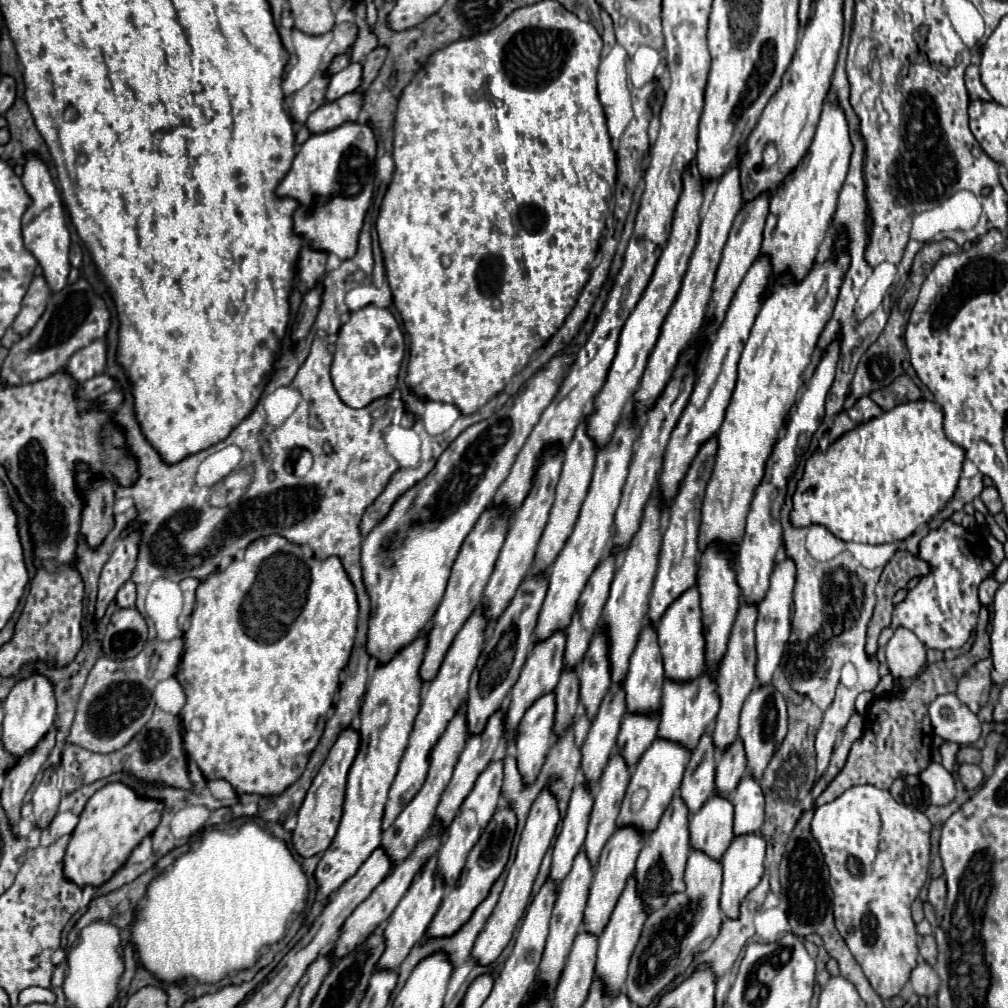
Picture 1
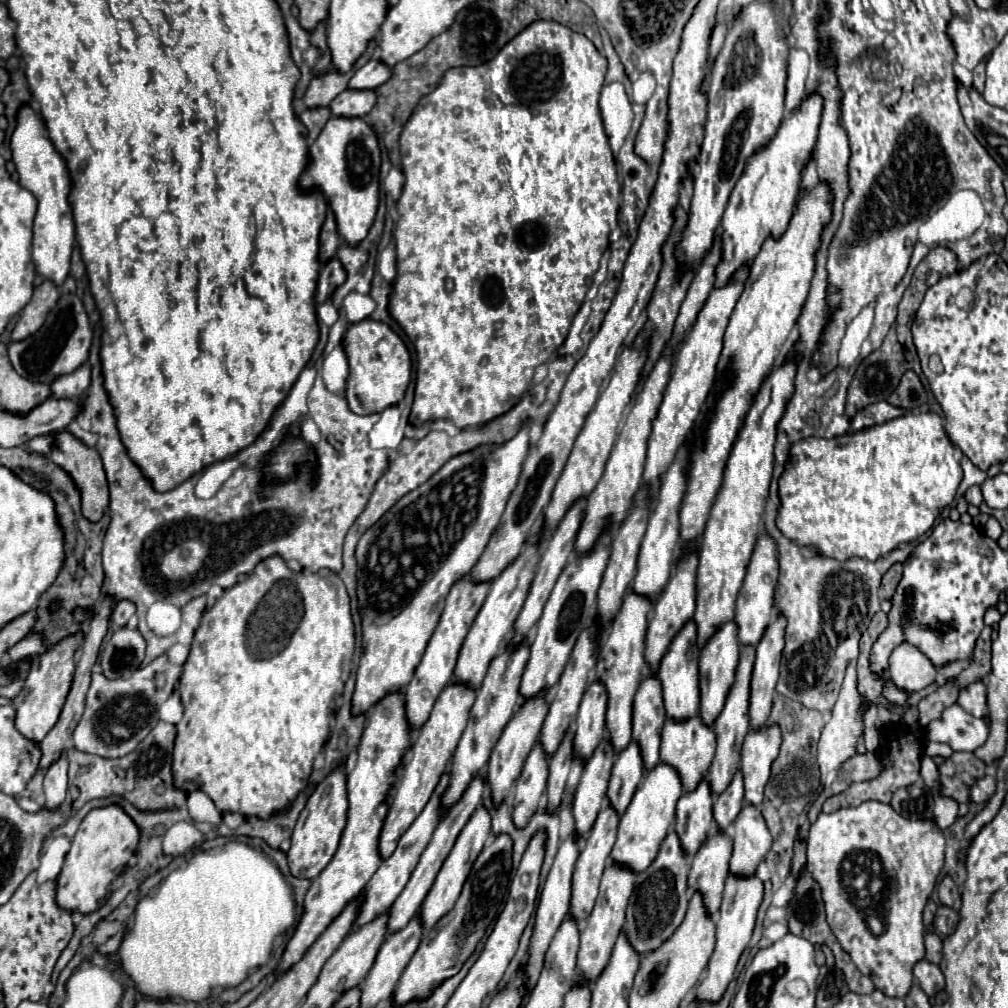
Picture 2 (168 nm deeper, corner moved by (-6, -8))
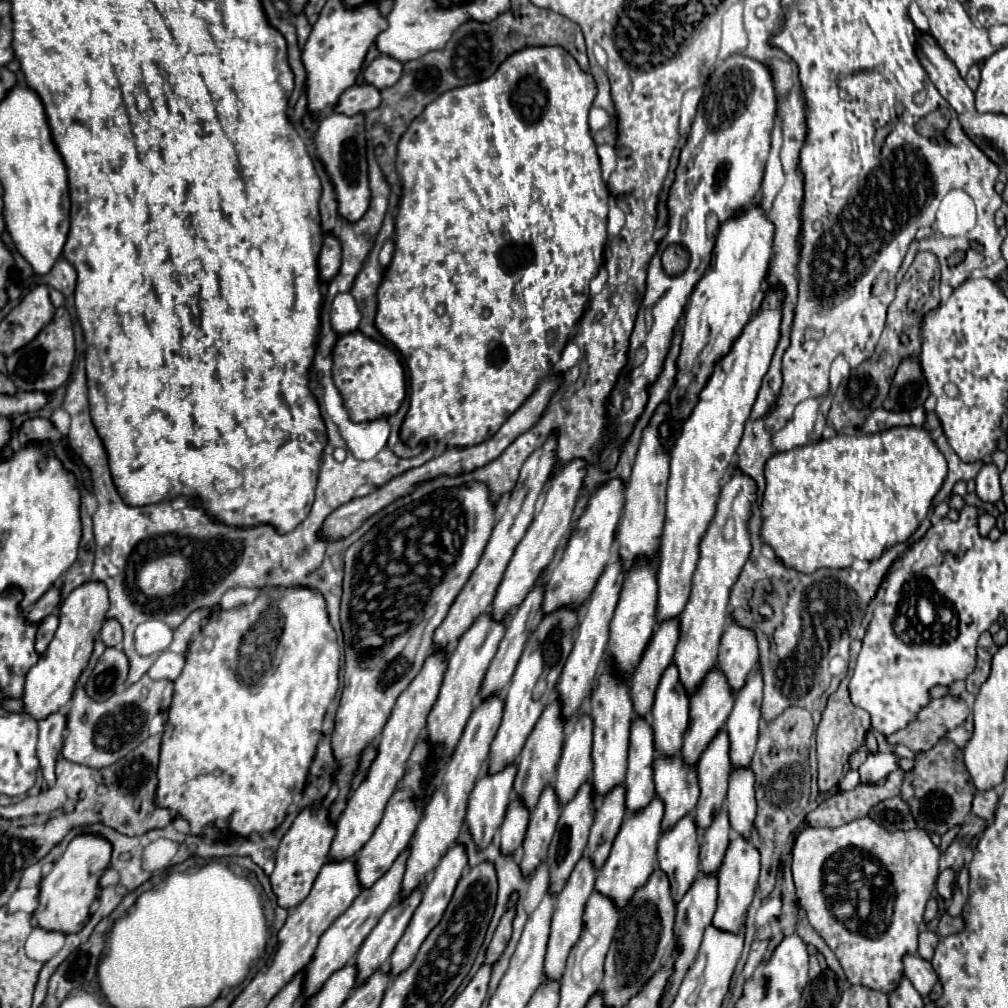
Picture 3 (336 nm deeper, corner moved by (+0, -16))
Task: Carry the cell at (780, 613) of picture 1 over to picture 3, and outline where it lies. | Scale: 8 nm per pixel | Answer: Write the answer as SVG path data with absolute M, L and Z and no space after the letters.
M755 670L749 684L735 694L735 706L725 726L729 734L729 758L733 768L747 768L751 764L751 756L755 754L761 720L761 696L763 680L759 670Z

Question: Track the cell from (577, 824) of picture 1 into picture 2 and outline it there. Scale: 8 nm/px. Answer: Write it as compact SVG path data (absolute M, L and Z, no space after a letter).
M569 834L565 838L565 842L559 846L559 852L555 856L553 868L549 870L549 876L545 880L543 892L541 892L541 900L537 906L537 922L535 922L535 932L531 938L531 946L529 946L529 958L527 958L527 968L525 968L525 982L529 988L533 988L537 984L539 972L543 968L543 956L551 944L551 938L555 936L559 924L565 920L565 916L569 914L571 908L571 884L573 884L573 868L577 864L577 856L579 856L579 840L573 840L573 834Z

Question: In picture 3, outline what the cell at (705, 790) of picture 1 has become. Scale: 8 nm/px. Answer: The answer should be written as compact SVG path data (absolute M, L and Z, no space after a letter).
M691 816L679 820L669 832L659 838L657 864L671 884L671 896L675 904L687 894L687 888L699 876L699 844L697 826Z

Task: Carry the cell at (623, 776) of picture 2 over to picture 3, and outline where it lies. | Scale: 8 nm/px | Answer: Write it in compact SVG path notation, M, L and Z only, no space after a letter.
M615 786L601 802L601 808L595 812L595 822L591 826L591 836L585 856L591 856L595 868L603 866L603 860L611 851L611 844L619 832L619 824L625 816L625 788Z

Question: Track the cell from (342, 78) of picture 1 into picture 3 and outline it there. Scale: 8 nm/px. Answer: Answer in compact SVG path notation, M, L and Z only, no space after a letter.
M379 56L375 58L363 72L363 78L367 84L373 84L375 88L383 90L391 84L395 84L399 80L399 76L403 74L403 64L399 64L399 60L391 58L391 56Z

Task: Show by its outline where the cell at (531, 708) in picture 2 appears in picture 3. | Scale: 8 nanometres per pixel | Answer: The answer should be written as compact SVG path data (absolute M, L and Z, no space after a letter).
M507 766L499 774L485 774L473 788L469 796L465 824L473 836L477 848L487 848L501 826L507 812L507 804L513 796L513 778L517 768Z

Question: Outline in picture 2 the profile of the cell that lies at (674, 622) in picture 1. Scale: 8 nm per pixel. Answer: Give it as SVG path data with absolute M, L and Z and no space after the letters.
M689 620L677 636L671 640L665 656L659 664L659 680L663 686L663 702L669 718L689 718L699 712L699 646L697 646L697 624Z

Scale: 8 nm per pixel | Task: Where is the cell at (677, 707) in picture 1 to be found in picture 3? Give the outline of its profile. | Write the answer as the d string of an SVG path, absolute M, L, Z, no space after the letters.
M657 756L655 764L655 794L663 800L663 832L677 824L683 816L693 814L699 798L697 772L693 766L685 766L681 756Z

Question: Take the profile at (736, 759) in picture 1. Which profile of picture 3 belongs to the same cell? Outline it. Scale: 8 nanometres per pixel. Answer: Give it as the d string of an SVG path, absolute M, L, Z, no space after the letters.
M721 810L713 824L701 832L701 872L715 872L719 870L719 864L723 862L727 844L731 842L731 826L727 812Z

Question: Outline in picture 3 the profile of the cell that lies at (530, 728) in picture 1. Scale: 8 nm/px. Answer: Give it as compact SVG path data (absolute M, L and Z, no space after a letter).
M515 798L509 804L503 823L498 830L500 849L503 854L513 854L523 844L523 836L527 832L527 820L529 820L529 810Z

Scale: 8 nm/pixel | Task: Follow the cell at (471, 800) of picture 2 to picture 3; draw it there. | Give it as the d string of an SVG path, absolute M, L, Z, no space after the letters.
M421 888L415 890L409 898L397 900L379 920L379 924L371 930L371 934L361 944L357 956L355 956L355 968L359 968L359 984L371 976L371 972L377 972L383 968L397 946L399 938L403 936L415 908L421 902Z

